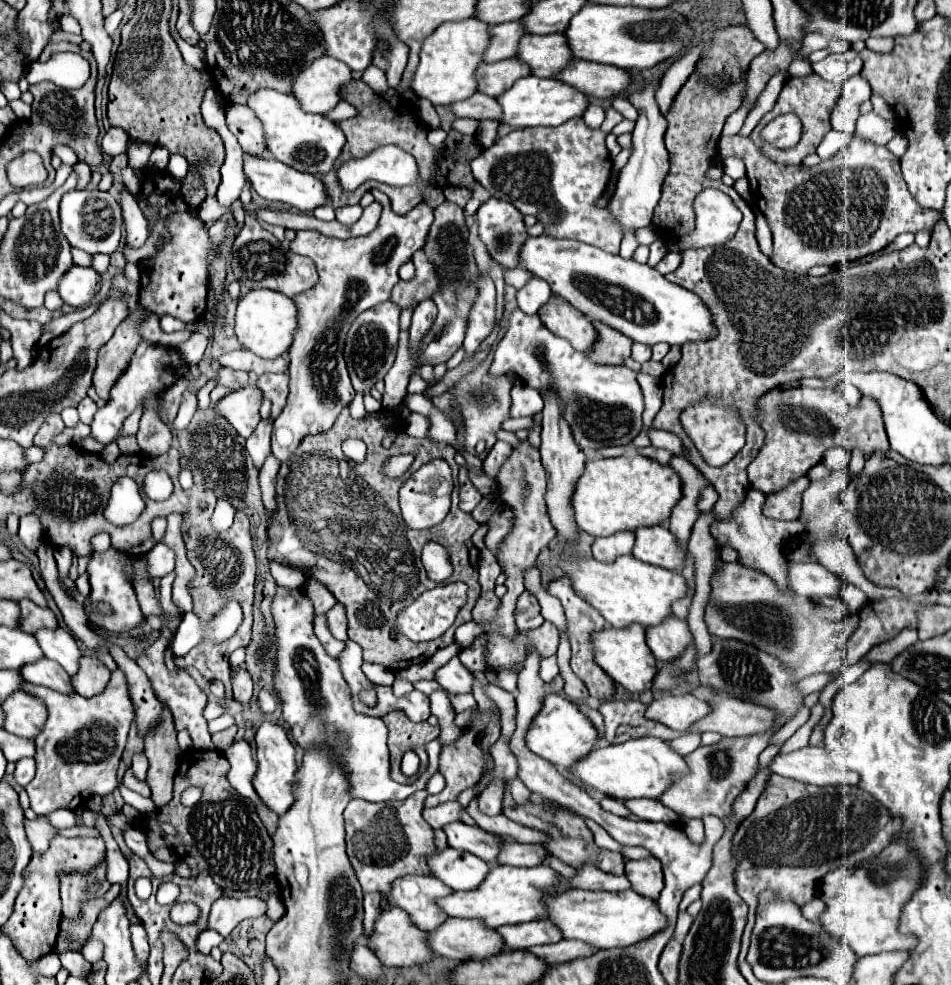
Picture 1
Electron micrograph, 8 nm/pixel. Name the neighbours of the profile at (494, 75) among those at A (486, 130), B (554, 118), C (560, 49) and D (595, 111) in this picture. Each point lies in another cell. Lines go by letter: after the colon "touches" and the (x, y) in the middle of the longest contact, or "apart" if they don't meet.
A: apart
B: touches (513, 84)
C: touches (525, 63)
D: apart

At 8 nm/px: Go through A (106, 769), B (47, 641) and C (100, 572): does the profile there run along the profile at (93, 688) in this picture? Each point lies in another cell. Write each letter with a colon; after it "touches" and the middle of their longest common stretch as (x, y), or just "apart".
A: touches (97, 694)
B: touches (79, 667)
C: apart

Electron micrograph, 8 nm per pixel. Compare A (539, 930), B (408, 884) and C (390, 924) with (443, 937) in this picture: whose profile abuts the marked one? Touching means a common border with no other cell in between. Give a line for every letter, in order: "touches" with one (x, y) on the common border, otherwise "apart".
A: touches (501, 936)
B: touches (440, 925)
C: touches (429, 945)

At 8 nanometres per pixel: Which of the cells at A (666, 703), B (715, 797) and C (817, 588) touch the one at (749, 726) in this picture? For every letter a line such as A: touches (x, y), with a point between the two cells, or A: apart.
A: touches (705, 716)
B: touches (748, 735)
C: apart

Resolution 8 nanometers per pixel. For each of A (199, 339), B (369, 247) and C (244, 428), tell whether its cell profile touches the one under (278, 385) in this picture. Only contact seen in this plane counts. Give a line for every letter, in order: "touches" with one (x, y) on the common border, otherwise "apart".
A: apart
B: touches (286, 397)
C: touches (261, 391)

